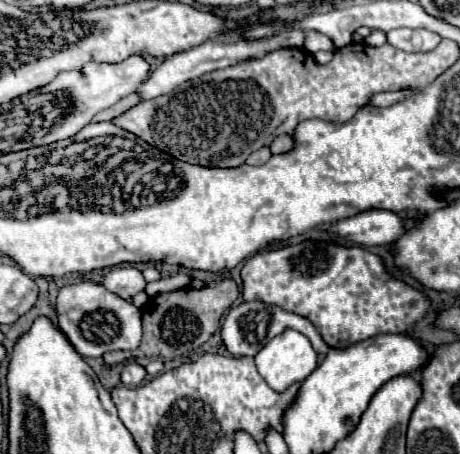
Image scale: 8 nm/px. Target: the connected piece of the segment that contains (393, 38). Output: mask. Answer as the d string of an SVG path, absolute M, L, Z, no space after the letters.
M408 27L390 29L386 33L386 39L392 47L408 51L408 53L432 51L442 41L442 37L438 37L436 33L430 33L426 29L408 29Z

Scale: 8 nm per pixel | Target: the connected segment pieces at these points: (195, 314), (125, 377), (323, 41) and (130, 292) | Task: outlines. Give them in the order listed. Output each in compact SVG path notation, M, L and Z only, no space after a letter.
M224 279L218 285L202 289L180 289L172 293L160 293L142 307L142 345L134 351L110 351L104 355L104 359L108 365L114 365L132 357L186 357L212 337L212 333L218 329L222 313L236 301L236 297L238 285L234 279Z
M128 363L128 365L124 365L122 367L122 371L120 371L120 381L126 385L126 387L136 387L136 385L140 385L144 379L146 379L146 369L142 367L142 365L138 365L138 363Z
M308 31L306 41L304 41L304 49L308 49L308 51L328 51L328 49L336 49L336 47L326 35L322 35L318 31Z
M124 265L124 267L114 267L114 269L110 269L110 271L106 273L102 285L104 285L108 291L116 293L118 297L130 301L138 291L144 291L146 281L144 281L142 273L140 273L136 267Z

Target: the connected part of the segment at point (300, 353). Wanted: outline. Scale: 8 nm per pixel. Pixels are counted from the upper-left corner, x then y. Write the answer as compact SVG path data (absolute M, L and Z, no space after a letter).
M286 329L266 343L256 355L258 373L274 391L284 391L296 381L304 381L318 365L318 355L308 337Z

